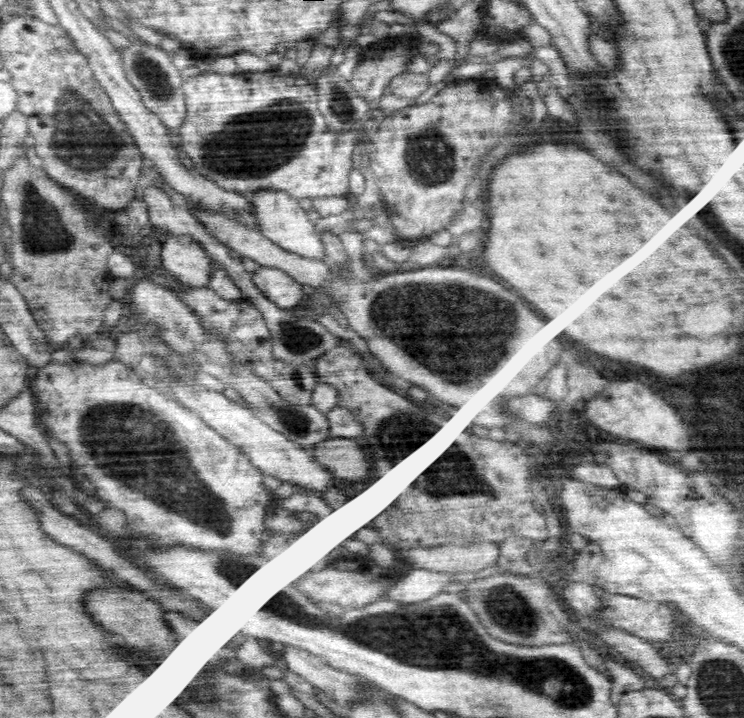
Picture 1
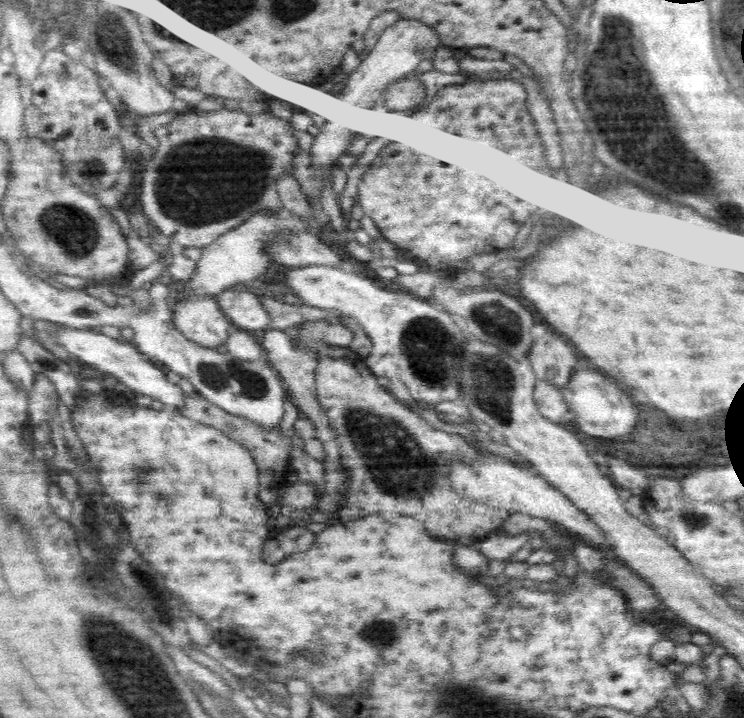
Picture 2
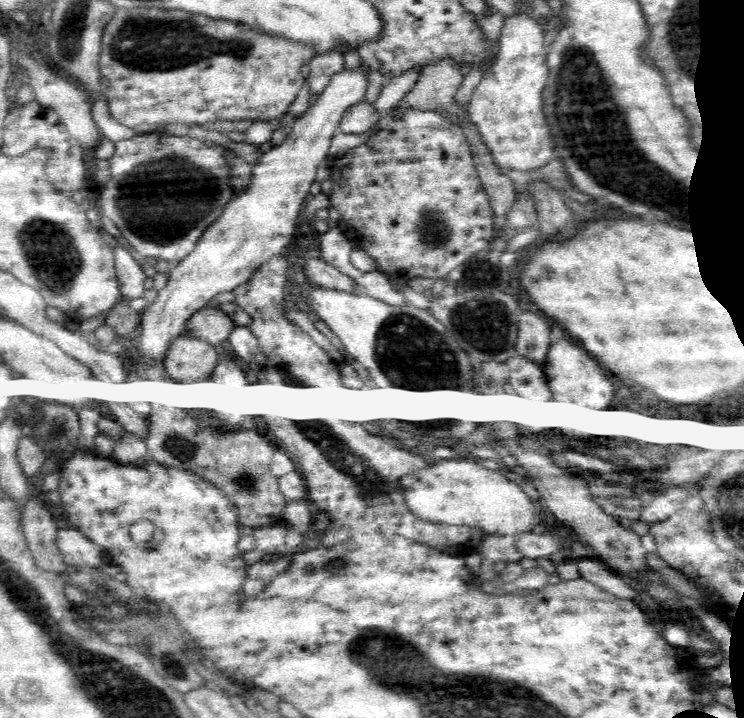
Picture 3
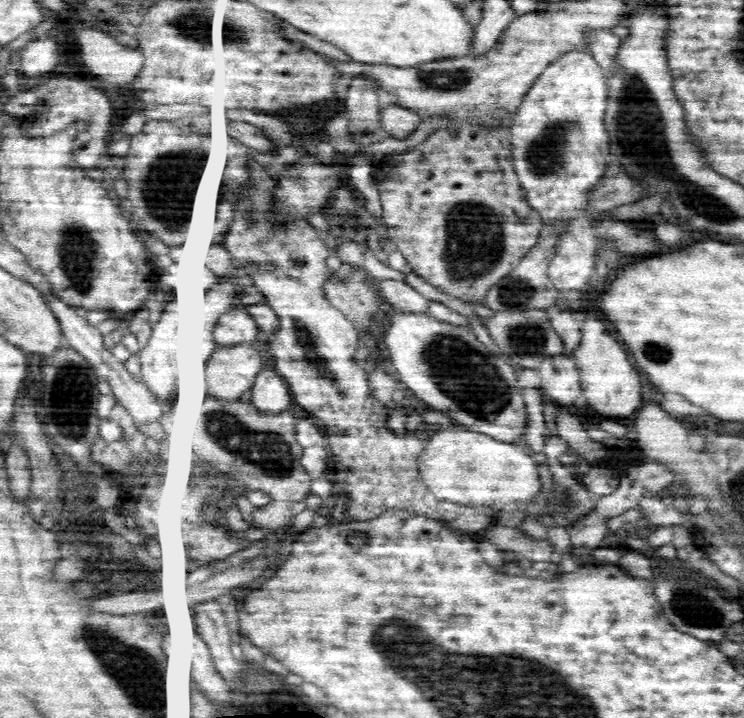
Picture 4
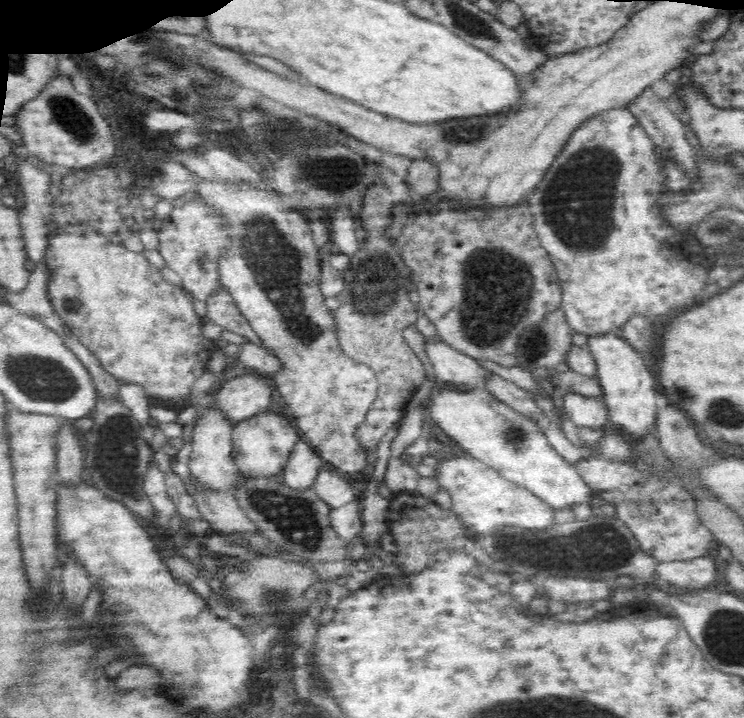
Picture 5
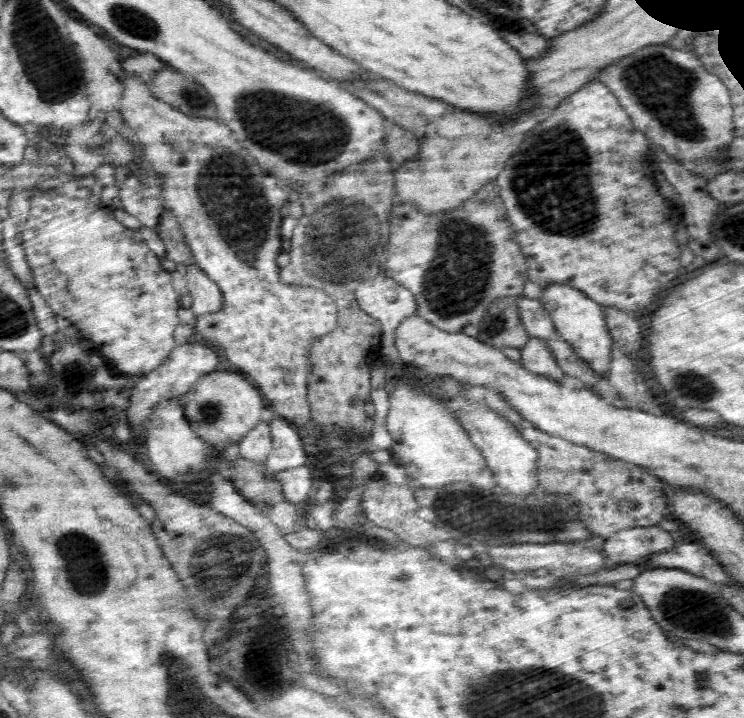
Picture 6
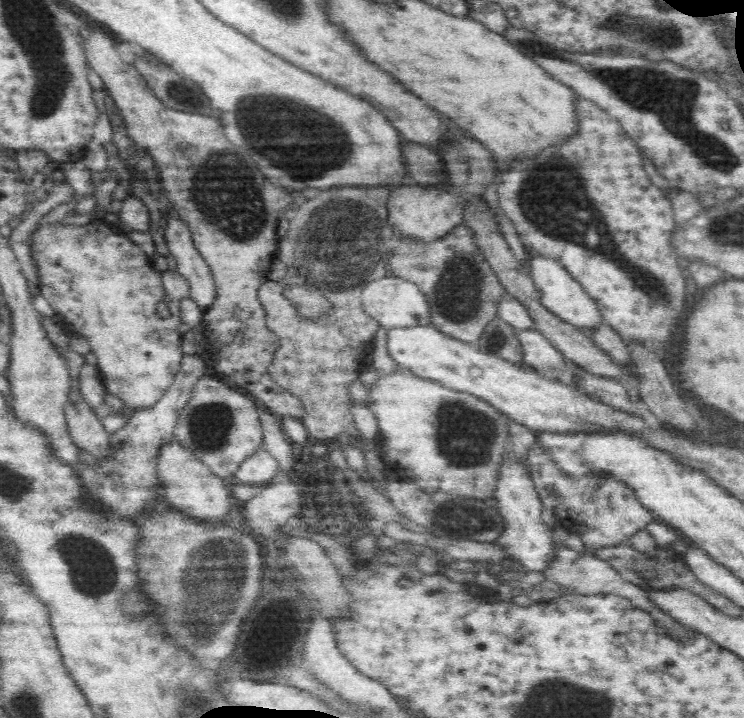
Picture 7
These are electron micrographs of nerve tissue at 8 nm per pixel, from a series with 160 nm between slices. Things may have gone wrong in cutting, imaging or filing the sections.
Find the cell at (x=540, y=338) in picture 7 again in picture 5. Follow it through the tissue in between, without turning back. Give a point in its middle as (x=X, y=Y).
(x=589, y=412)

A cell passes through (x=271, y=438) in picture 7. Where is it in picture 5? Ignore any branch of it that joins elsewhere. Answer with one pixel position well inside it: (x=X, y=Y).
(x=331, y=486)

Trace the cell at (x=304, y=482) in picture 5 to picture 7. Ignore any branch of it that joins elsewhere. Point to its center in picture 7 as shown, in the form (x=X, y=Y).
(x=260, y=470)

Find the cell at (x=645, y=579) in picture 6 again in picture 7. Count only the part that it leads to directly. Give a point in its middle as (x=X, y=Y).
(x=740, y=635)

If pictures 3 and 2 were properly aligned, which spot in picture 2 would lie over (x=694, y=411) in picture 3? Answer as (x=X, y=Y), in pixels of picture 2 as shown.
(x=708, y=438)

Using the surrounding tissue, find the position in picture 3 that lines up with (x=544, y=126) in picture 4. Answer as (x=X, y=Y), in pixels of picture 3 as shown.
(x=503, y=126)

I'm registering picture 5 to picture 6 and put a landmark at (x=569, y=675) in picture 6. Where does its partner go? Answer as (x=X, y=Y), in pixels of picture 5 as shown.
(x=622, y=712)

